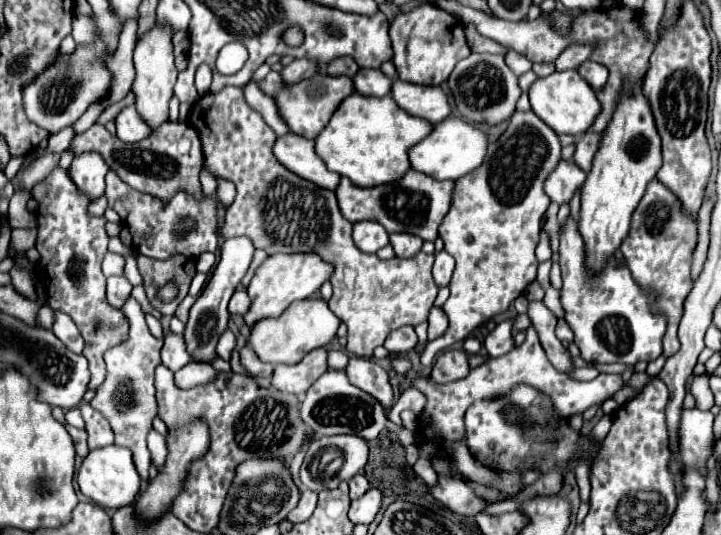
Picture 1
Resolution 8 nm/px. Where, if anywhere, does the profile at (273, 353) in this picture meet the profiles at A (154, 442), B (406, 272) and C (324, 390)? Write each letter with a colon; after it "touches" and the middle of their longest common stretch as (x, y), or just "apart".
A: apart
B: touches (333, 312)
C: apart

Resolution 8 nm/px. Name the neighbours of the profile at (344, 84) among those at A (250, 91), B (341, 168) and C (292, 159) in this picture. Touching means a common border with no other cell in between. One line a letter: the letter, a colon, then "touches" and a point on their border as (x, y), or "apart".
A: touches (277, 105)
B: touches (332, 114)
C: touches (302, 135)

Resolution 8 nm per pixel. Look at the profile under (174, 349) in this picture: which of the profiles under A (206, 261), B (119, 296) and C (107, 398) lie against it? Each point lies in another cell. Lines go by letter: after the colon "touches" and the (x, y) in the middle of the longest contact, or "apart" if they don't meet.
A: apart
B: apart
C: touches (160, 350)

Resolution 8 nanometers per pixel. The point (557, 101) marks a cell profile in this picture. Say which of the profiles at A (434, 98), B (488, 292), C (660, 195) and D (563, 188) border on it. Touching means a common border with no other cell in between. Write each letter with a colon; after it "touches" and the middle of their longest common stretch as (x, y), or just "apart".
A: apart
B: touches (544, 122)
C: apart
D: apart

